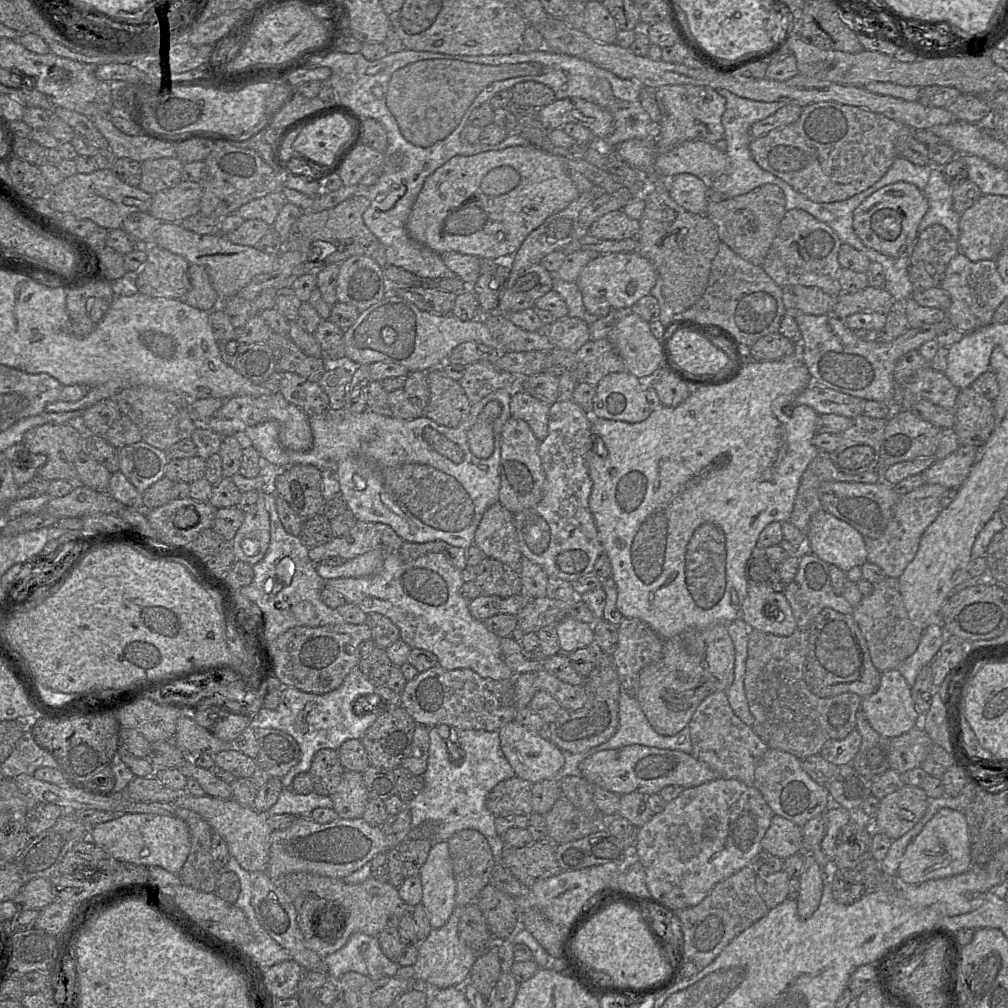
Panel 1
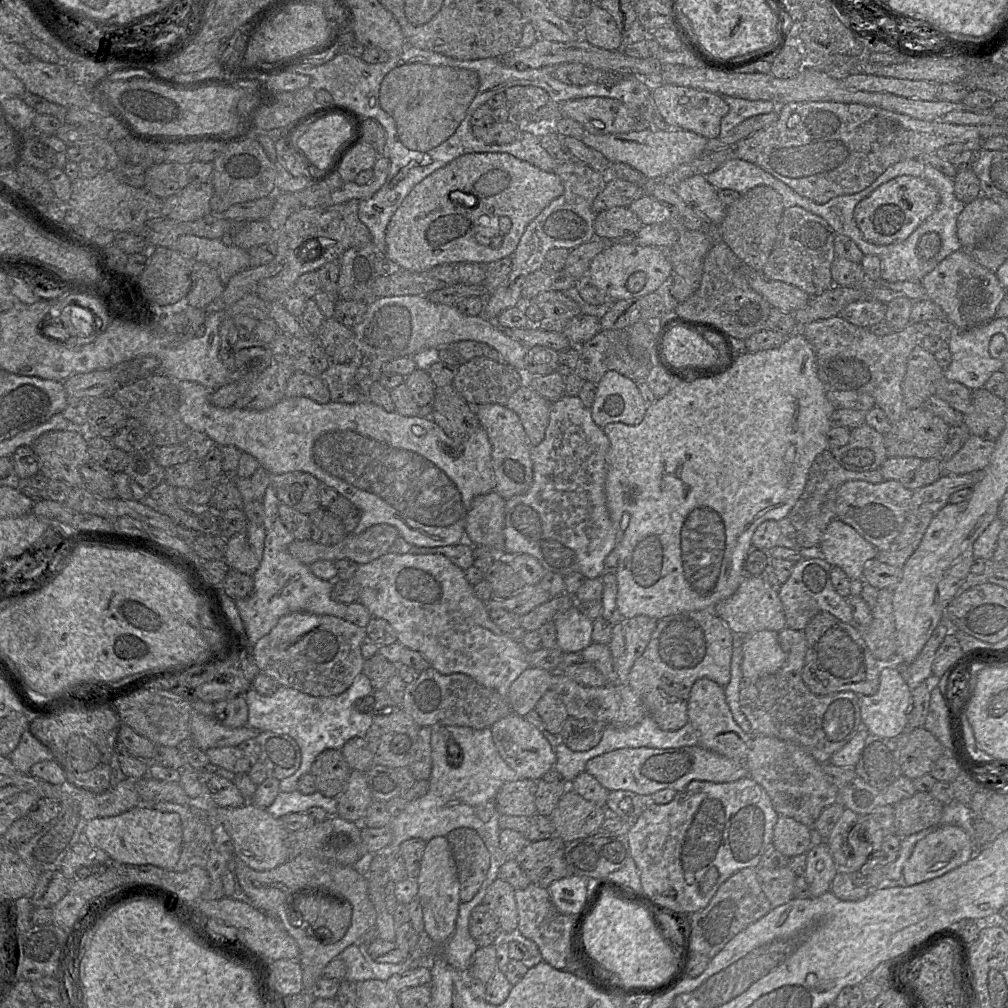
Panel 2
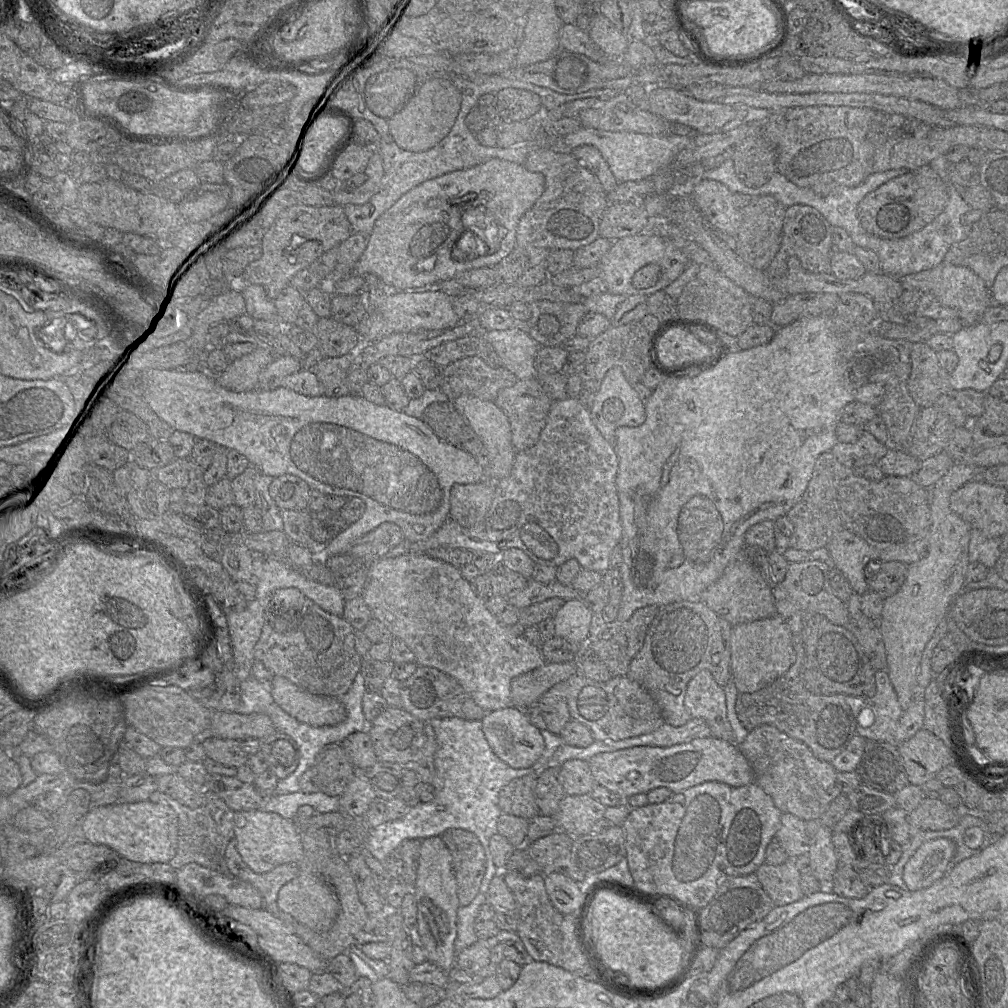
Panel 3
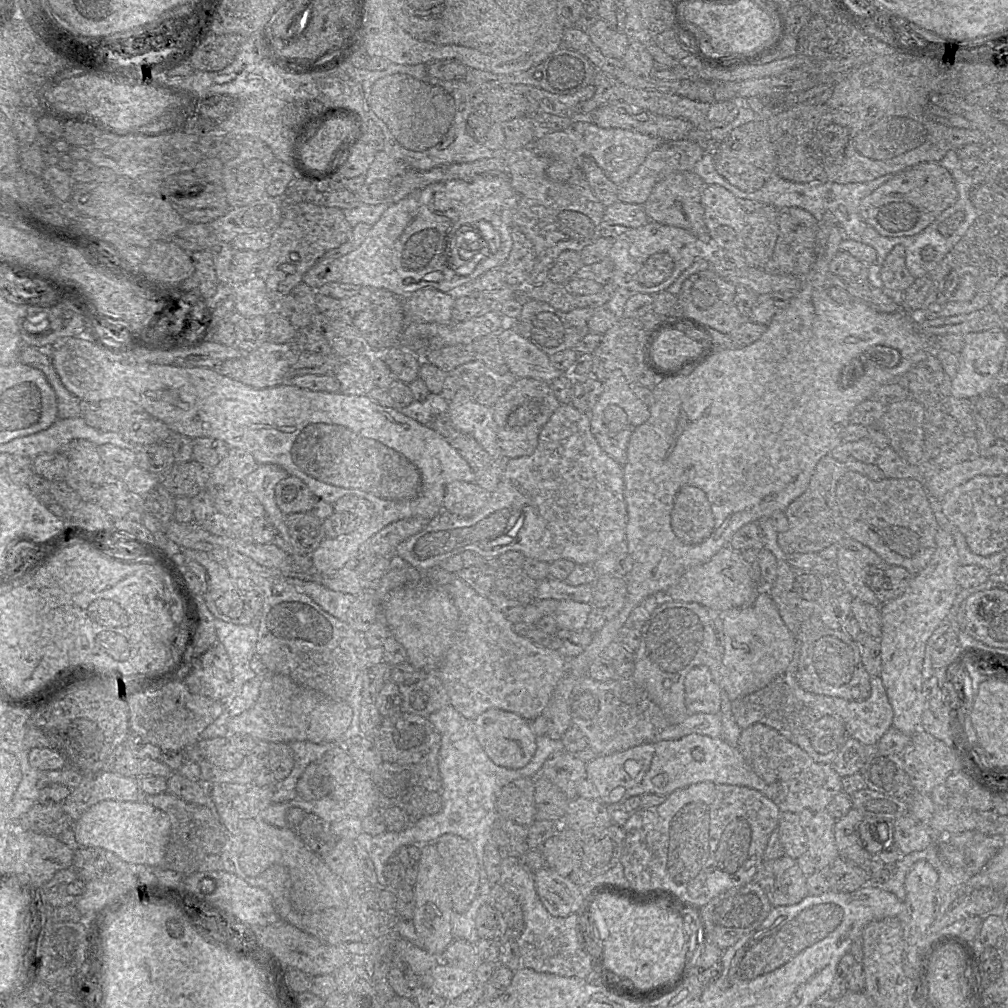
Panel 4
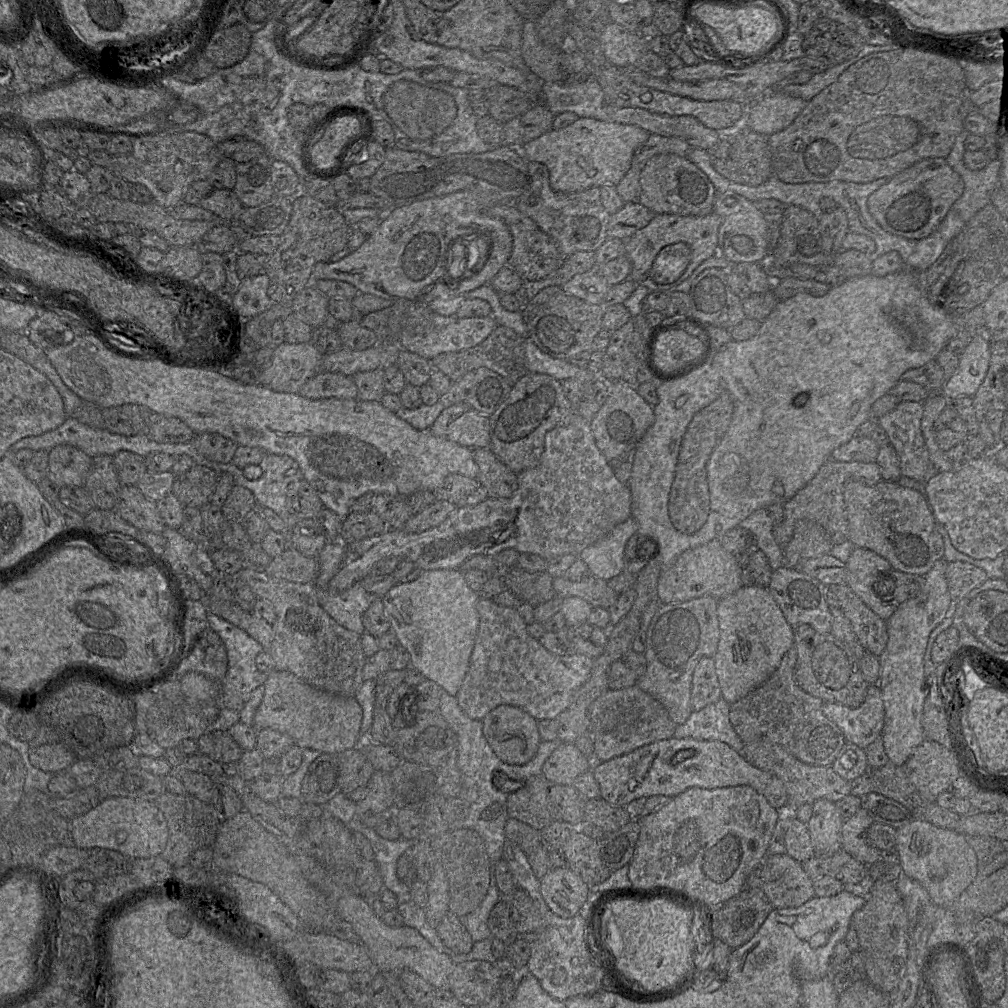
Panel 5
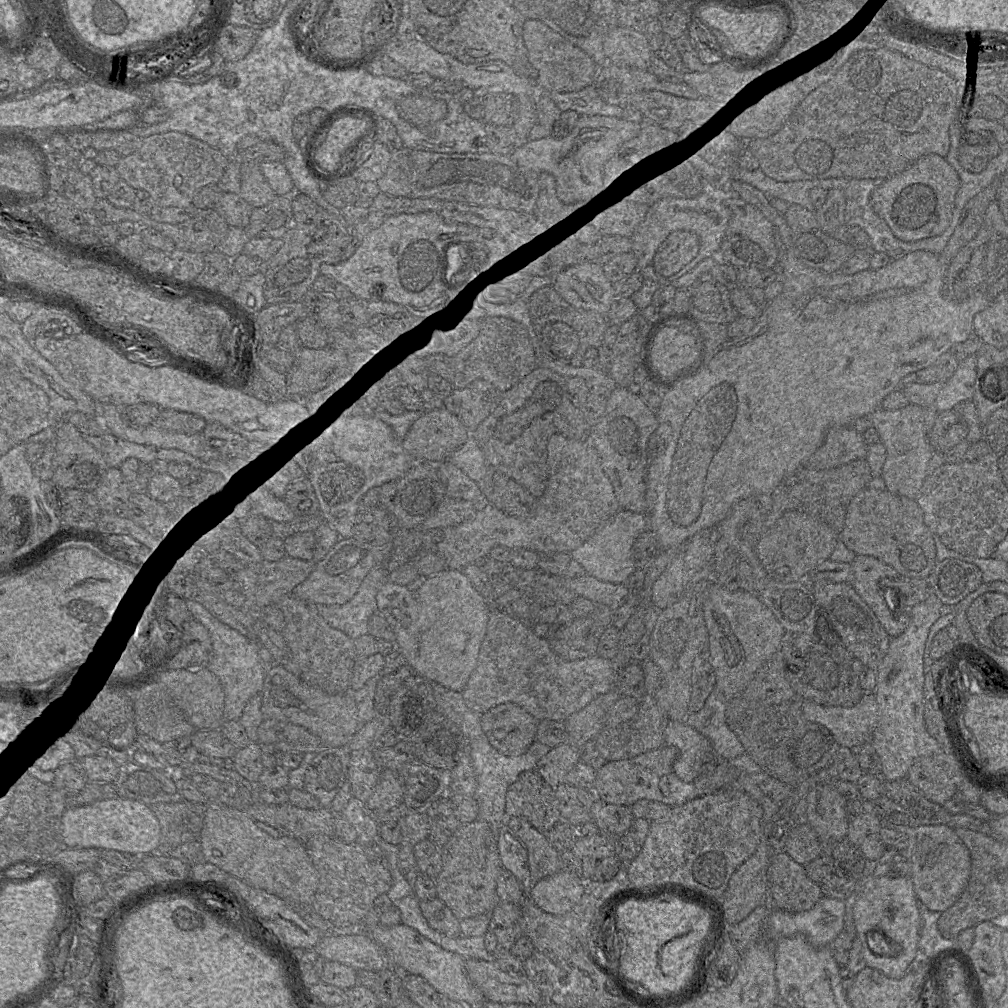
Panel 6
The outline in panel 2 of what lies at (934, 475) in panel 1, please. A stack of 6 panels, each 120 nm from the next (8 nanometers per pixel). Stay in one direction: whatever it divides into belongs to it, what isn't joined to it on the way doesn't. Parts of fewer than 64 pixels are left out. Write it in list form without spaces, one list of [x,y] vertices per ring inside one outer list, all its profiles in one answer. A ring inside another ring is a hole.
[[[971,435],[964,446],[948,461],[942,461],[941,476],[961,475],[984,470],[995,449],[995,441]]]

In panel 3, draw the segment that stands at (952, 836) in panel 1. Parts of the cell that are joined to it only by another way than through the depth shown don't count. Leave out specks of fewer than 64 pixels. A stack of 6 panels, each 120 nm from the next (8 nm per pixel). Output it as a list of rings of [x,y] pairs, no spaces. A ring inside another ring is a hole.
[[[945,837],[924,842],[904,866],[906,888],[917,891],[941,879],[951,867],[955,850],[954,841]]]

